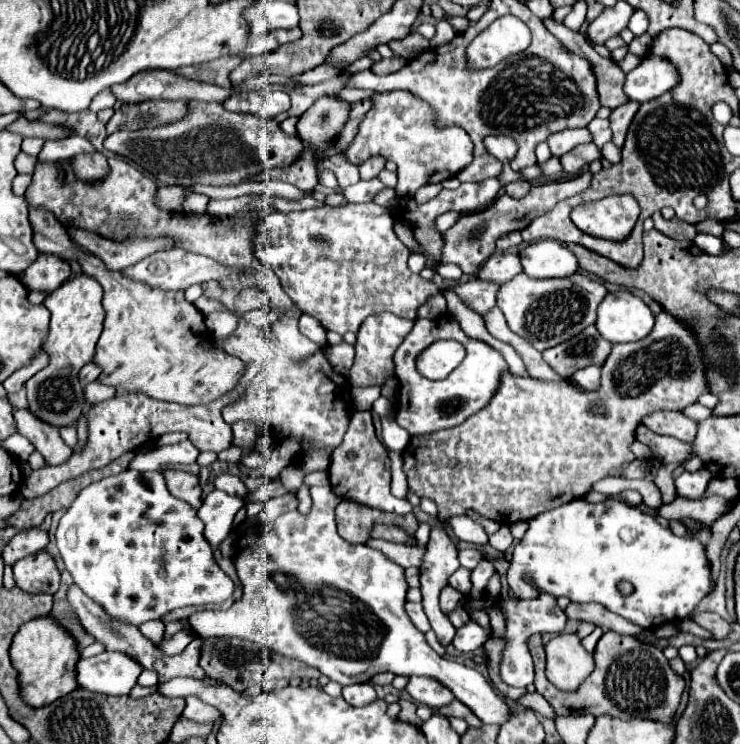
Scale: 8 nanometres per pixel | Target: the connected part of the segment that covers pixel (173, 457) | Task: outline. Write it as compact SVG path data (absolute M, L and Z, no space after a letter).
M185 440L185 442L179 442L179 444L171 444L171 446L159 446L147 454L139 452L127 468L133 468L133 470L159 470L159 466L165 466L165 464L191 464L195 462L199 456L199 450L197 446L193 446L193 442Z

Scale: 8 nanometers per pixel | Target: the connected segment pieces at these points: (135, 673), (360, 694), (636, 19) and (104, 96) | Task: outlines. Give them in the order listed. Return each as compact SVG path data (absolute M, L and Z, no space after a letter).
M105 650L99 656L83 658L77 664L77 682L81 688L91 692L101 692L107 696L123 696L137 684L143 666L123 654Z
M351 684L343 688L343 698L351 704L351 706L367 706L369 702L377 700L377 692L373 688L373 684Z
M635 10L633 18L631 18L631 22L629 22L629 30L631 30L635 36L639 36L639 34L645 34L647 28L649 28L649 18L647 18L647 14L645 14L643 10Z
M103 90L103 92L91 102L89 108L91 108L93 112L99 112L99 110L105 110L105 108L111 108L113 104L115 104L115 98L111 96L111 92L109 92L109 90Z

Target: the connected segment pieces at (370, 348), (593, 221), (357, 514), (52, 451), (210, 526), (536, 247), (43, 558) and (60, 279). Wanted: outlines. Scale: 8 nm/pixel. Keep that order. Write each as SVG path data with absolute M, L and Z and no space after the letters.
M389 312L369 316L357 332L357 342L355 342L357 354L355 354L353 366L347 372L349 384L361 386L361 388L365 388L365 386L379 386L381 388L393 376L393 354L399 348L399 344L403 342L405 334L409 334L411 324L413 324L413 320L405 320L405 318L393 316Z
M631 194L601 198L597 202L585 202L573 208L573 224L587 232L589 236L623 242L629 238L637 218L639 218L637 200Z
M345 502L337 506L337 532L341 538L353 544L363 544L369 540L369 532L375 524L395 524L405 528L409 534L417 530L417 518L413 512L409 514L385 514L383 510L369 510L369 506L361 506L359 502Z
M27 408L15 412L15 422L19 434L33 442L33 446L37 448L37 452L43 454L49 466L63 464L69 454L73 454L73 450L61 440L59 430L55 426L49 426L47 422L41 422L39 418L33 418Z
M213 490L199 508L199 518L205 524L205 538L213 548L217 548L227 534L231 532L233 518L237 510L245 506L245 500L239 496L231 496L221 490Z
M539 240L519 252L523 272L531 278L571 276L579 270L577 256L557 240Z
M41 550L37 556L19 560L13 566L15 584L29 594L55 594L59 590L59 570L53 556Z
M41 254L25 272L21 282L27 290L41 290L45 294L51 294L55 288L59 288L67 278L71 270L65 260L61 260L55 254Z

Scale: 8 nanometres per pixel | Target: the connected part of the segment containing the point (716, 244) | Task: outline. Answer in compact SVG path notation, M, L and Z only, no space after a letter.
M697 234L695 238L695 244L705 250L707 254L723 254L721 248L723 248L723 240L721 238L715 238L711 234Z

